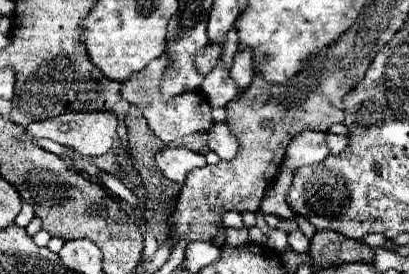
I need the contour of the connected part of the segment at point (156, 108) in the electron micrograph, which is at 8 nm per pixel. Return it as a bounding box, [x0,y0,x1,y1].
[121,55,213,145]

